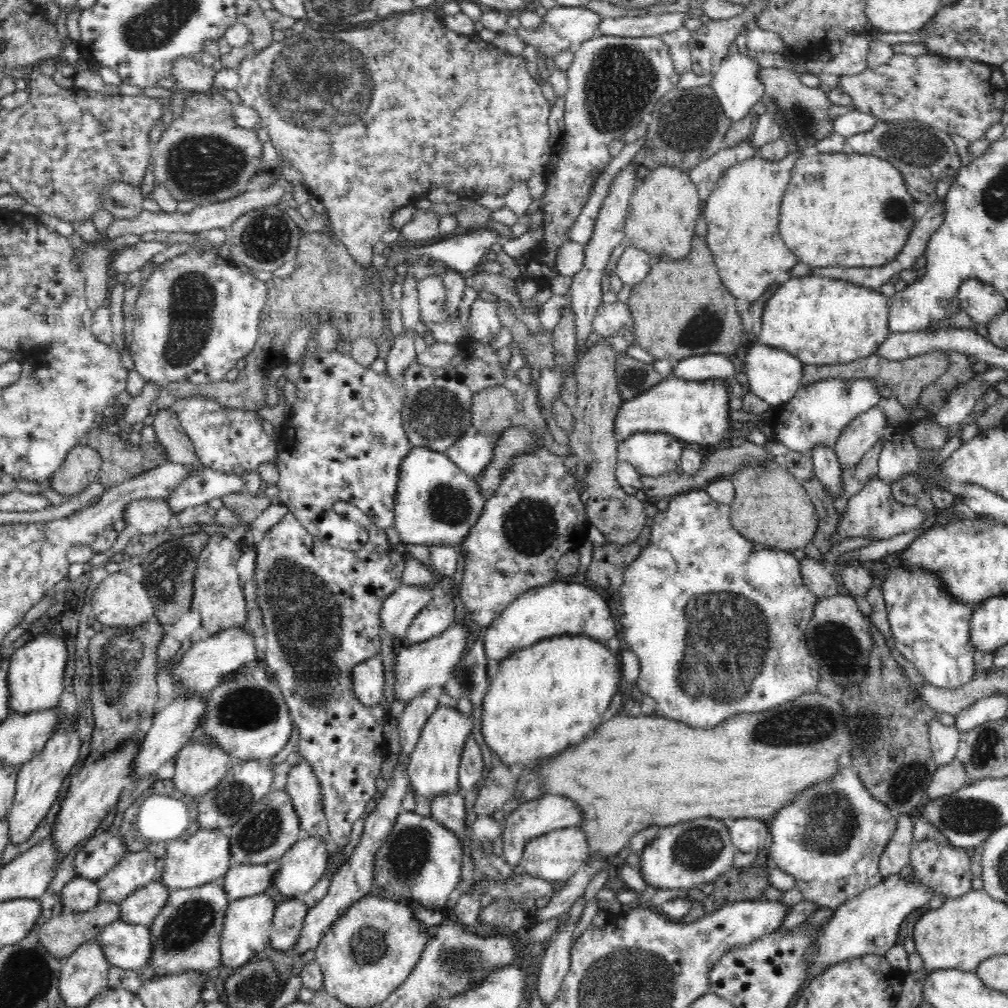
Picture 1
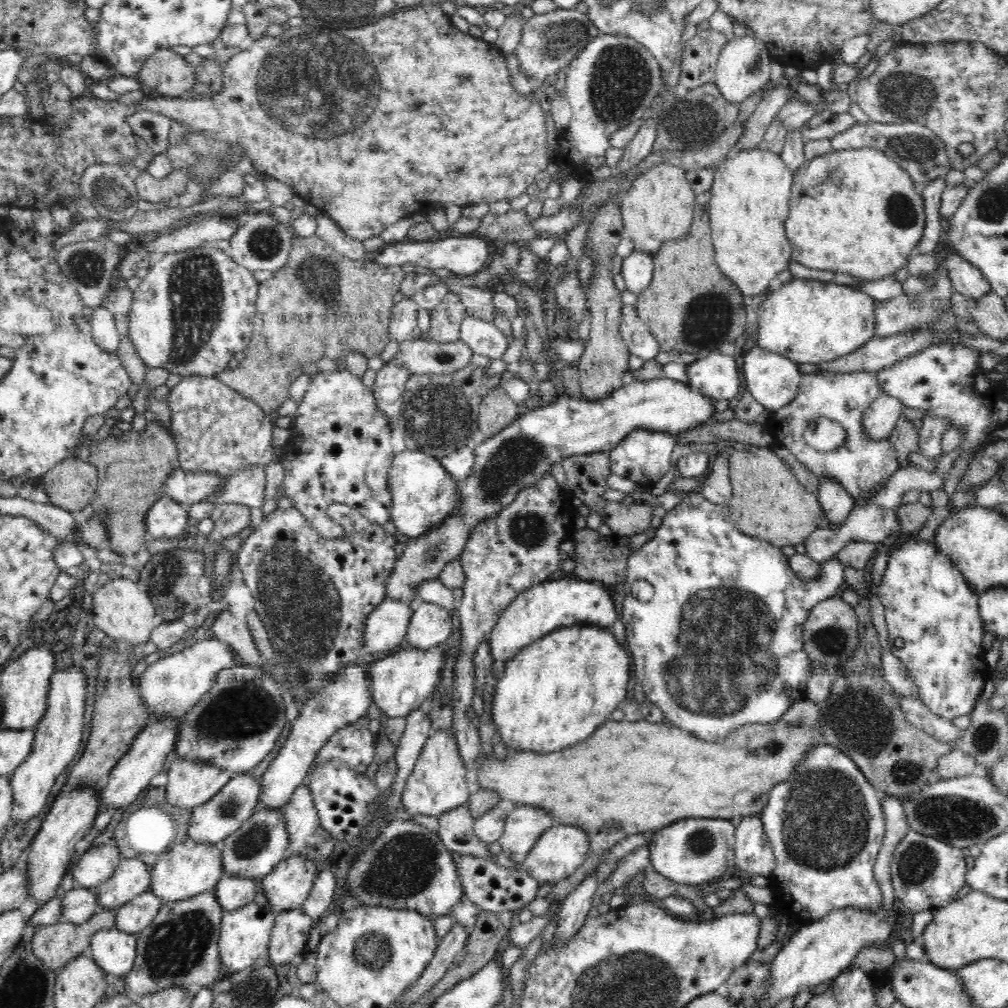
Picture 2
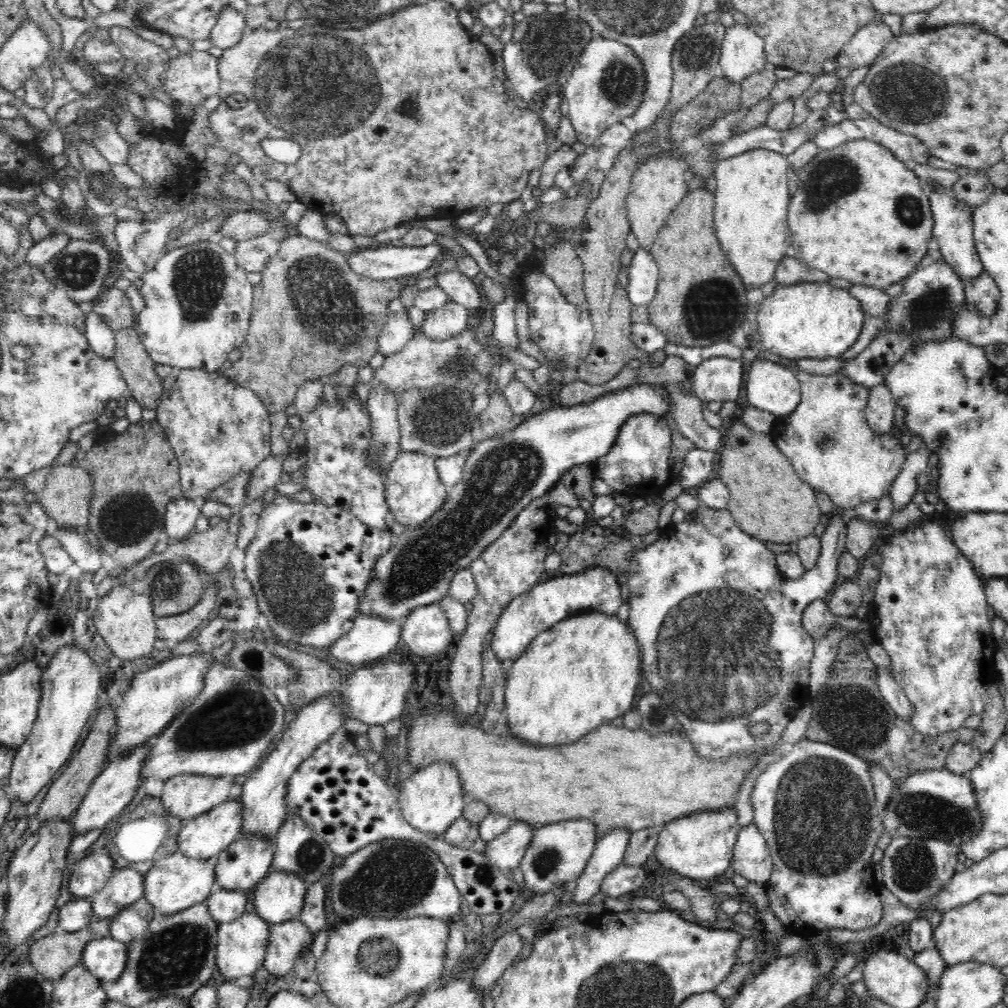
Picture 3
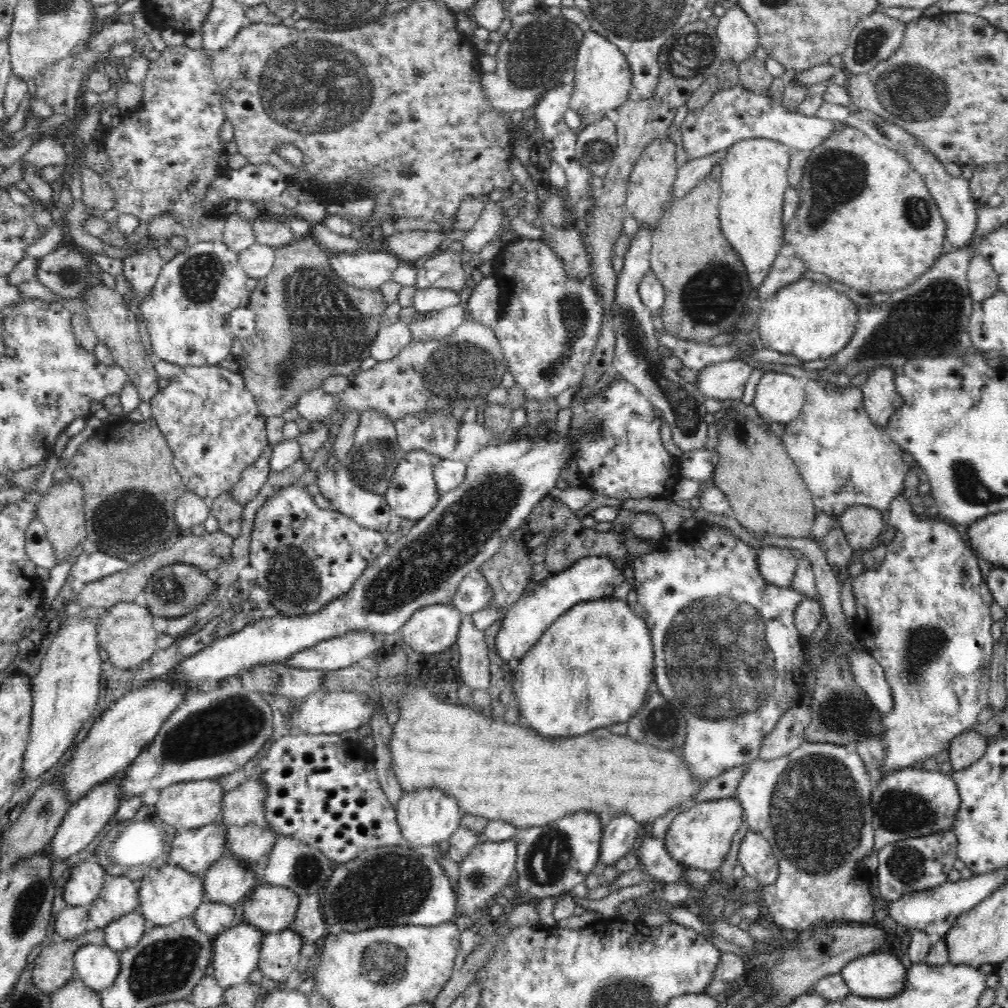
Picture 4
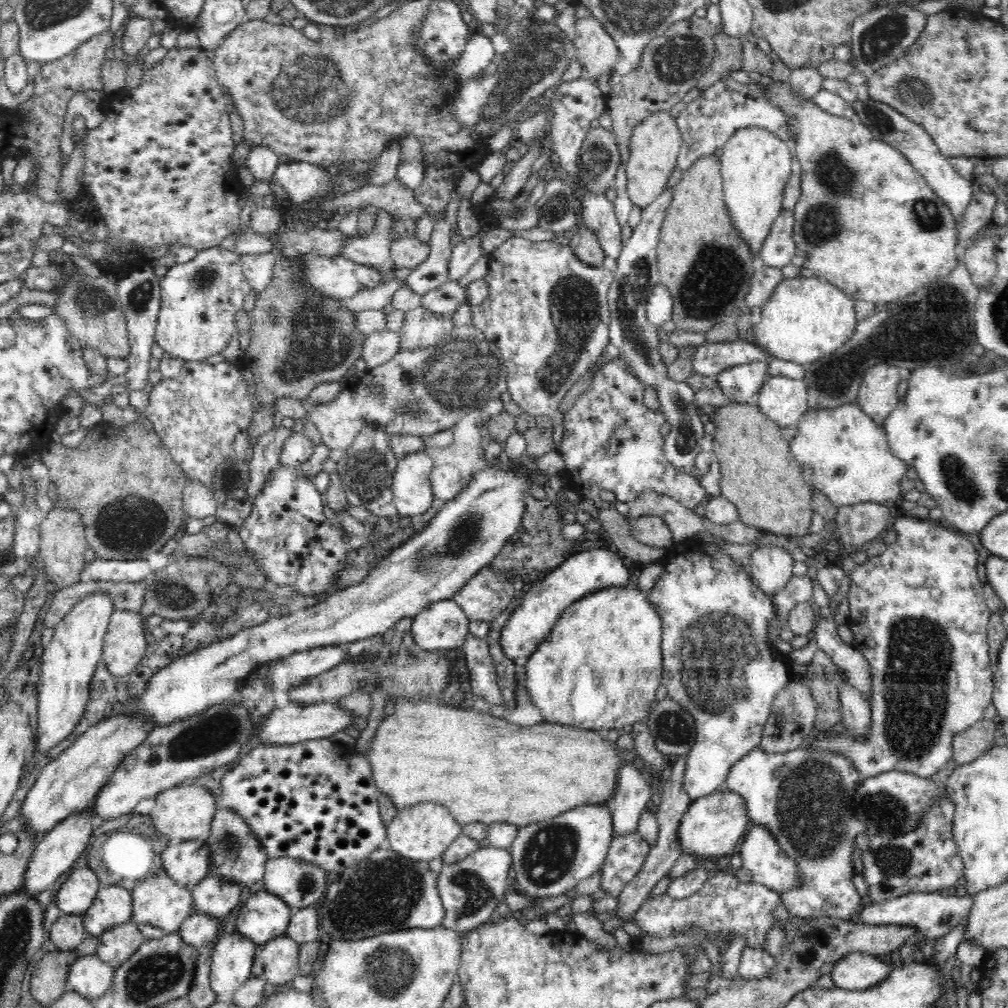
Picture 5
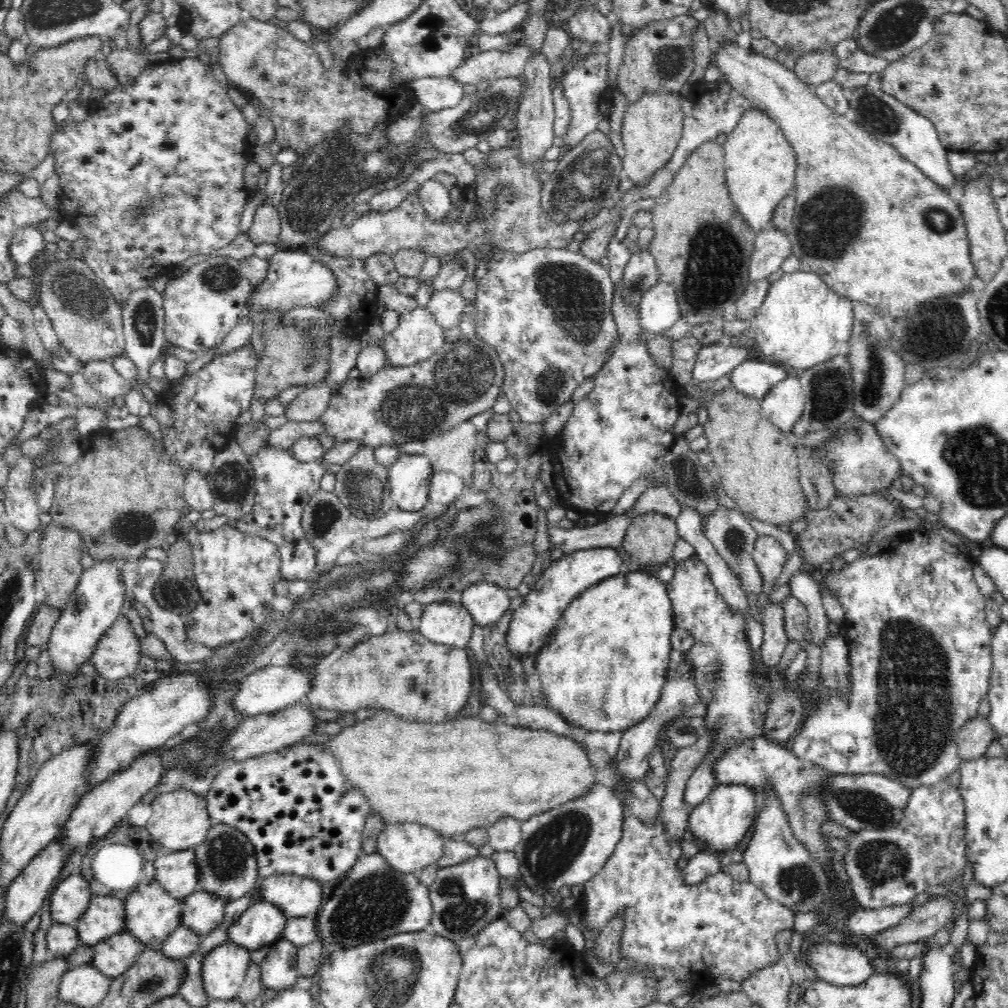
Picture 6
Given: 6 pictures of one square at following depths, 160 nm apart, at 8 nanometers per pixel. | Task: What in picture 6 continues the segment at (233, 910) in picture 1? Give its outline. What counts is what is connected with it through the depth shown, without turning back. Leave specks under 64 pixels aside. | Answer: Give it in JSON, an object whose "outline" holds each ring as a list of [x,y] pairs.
{"outline":[[[228,940],[206,955],[201,977],[209,1001],[237,996],[251,963],[251,951]]]}

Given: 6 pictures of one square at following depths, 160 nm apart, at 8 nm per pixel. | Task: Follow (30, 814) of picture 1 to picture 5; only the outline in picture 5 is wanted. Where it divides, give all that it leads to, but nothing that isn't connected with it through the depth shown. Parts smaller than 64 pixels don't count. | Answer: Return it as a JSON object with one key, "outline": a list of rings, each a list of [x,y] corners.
{"outline":[[[93,592],[84,596],[54,627],[54,634],[41,656],[41,676],[38,686],[37,729],[35,750],[51,751],[66,740],[86,712],[90,700],[90,684],[98,662],[102,660],[104,637],[114,612],[108,593]]]}

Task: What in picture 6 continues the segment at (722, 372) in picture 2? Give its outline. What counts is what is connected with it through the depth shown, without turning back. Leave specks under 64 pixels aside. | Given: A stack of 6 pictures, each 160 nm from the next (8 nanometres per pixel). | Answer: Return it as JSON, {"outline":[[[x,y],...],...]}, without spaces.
{"outline":[[[749,358],[732,370],[730,379],[732,386],[741,393],[762,400],[774,384],[782,382],[789,375],[776,364]]]}

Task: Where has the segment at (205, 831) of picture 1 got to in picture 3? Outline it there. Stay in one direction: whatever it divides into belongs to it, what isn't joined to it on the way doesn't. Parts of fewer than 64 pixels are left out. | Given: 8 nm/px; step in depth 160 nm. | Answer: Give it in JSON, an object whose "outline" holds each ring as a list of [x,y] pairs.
{"outline":[[[179,850],[155,858],[144,876],[144,898],[155,908],[157,914],[173,915],[193,904],[206,900],[215,889],[215,866],[217,855],[206,860],[190,858]]]}

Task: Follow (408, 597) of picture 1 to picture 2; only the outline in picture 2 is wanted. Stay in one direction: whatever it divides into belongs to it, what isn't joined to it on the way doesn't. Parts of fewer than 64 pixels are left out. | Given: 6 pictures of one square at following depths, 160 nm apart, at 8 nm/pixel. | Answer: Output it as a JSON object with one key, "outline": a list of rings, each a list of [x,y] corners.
{"outline":[[[384,599],[370,612],[365,622],[361,634],[361,652],[387,654],[401,648],[416,604]]]}

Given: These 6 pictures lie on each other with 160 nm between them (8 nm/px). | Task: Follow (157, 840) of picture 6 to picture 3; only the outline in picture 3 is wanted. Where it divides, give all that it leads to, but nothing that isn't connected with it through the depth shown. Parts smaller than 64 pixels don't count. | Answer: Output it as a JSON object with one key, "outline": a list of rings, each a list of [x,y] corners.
{"outline":[[[180,774],[166,780],[160,796],[166,816],[187,821],[223,804],[234,794],[232,777]]]}

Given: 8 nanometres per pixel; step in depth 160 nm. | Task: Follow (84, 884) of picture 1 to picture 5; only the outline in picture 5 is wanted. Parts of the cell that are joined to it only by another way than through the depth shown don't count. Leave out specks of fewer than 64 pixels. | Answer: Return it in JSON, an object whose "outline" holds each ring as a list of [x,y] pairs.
{"outline":[[[66,914],[56,920],[47,935],[58,950],[66,951],[82,944],[82,940],[86,937],[84,931],[85,928],[80,915]]]}

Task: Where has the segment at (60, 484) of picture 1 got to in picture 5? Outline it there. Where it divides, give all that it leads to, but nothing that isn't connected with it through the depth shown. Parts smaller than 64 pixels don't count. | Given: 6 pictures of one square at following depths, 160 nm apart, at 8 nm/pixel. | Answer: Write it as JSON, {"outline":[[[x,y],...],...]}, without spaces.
{"outline":[[[52,508],[41,522],[41,543],[39,548],[39,562],[47,578],[51,580],[55,591],[79,583],[80,573],[87,564],[84,552],[87,548],[85,526],[79,512],[68,508]]]}

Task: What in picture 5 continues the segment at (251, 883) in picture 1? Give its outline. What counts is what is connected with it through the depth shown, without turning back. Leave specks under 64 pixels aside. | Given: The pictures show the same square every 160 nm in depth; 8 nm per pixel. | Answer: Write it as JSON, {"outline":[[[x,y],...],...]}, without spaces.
{"outline":[[[190,914],[180,925],[177,933],[181,939],[194,948],[202,947],[206,942],[211,941],[222,928],[219,924],[221,918],[214,918],[207,914]]]}

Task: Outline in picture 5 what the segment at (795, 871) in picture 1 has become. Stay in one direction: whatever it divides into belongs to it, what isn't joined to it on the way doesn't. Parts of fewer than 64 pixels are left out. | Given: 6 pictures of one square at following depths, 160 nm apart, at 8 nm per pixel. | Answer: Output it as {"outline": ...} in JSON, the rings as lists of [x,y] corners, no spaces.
{"outline":[[[759,747],[744,755],[730,769],[725,785],[738,793],[746,802],[749,820],[770,830],[782,851],[798,863],[798,875],[802,884],[788,892],[782,892],[782,906],[792,917],[802,919],[814,917],[834,917],[850,921],[860,912],[866,900],[860,896],[852,883],[852,852],[856,847],[855,838],[865,832],[866,825],[854,818],[852,795],[857,784],[864,779],[849,758],[833,752],[814,751],[798,748],[785,753],[769,753]]]}

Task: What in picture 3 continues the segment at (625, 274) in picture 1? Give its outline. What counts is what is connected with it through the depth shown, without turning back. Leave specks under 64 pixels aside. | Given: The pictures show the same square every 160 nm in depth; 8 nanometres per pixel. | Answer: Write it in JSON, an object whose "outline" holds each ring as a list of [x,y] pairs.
{"outline":[[[647,249],[635,252],[629,266],[627,297],[631,304],[650,304],[656,296],[659,269]]]}

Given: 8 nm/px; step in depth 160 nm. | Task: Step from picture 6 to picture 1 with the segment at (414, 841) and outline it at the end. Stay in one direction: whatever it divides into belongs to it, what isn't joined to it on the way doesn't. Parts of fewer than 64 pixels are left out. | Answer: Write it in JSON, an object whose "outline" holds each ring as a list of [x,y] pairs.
{"outline":[[[445,707],[437,708],[434,714],[428,718],[418,744],[416,744],[416,749],[410,754],[407,767],[414,797],[422,797],[432,801],[439,795],[460,792],[458,770],[463,748],[472,735],[473,724],[472,717],[468,717],[458,710]]]}

